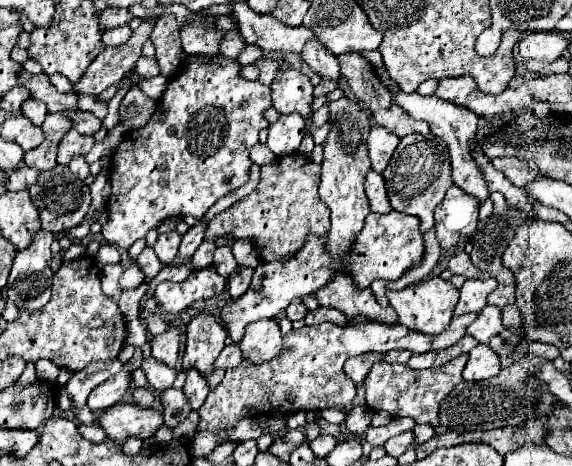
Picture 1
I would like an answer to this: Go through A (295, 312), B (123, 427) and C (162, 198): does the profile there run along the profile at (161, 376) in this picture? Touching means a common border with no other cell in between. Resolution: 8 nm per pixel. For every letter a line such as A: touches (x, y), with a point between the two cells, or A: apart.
A: apart
B: apart
C: apart

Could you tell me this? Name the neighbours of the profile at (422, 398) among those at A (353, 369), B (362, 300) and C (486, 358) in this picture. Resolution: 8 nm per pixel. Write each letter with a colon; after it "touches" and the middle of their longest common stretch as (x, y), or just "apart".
A: touches (370, 369)
B: apart
C: touches (464, 366)

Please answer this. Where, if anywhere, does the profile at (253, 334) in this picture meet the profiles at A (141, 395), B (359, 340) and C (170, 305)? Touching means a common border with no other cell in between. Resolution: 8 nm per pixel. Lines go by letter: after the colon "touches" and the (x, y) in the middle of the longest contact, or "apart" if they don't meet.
A: apart
B: touches (268, 360)
C: apart

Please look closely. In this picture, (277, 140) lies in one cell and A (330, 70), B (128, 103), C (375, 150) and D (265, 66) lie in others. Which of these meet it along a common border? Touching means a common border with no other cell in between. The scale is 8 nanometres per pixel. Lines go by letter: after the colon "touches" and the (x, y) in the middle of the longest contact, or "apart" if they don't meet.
A: apart
B: apart
C: apart
D: apart

